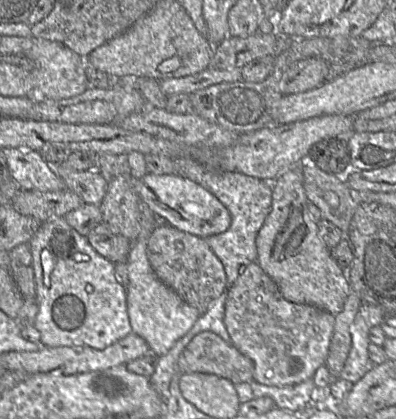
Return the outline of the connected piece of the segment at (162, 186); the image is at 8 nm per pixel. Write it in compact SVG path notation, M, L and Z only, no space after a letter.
M147 172L141 178L133 178L133 187L160 221L181 231L207 238L230 227L231 215L224 204L207 189L178 173L158 175Z

